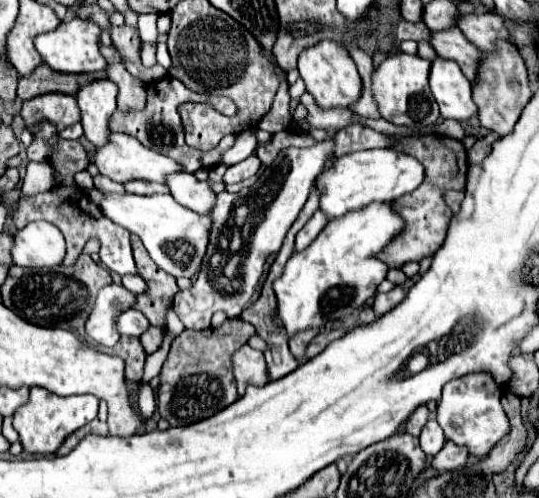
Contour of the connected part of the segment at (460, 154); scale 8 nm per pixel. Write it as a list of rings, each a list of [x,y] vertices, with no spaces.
[[[423,135],[415,139],[405,139],[405,143],[397,143],[393,147],[397,151],[405,151],[417,157],[425,167],[425,181],[415,191],[411,191],[409,195],[403,195],[399,201],[393,203],[395,209],[405,217],[405,223],[407,223],[405,231],[397,239],[393,239],[393,245],[381,251],[381,261],[389,263],[389,267],[401,269],[409,261],[419,263],[421,259],[431,257],[437,251],[437,247],[443,243],[449,219],[453,215],[443,199],[443,193],[445,191],[465,191],[469,163],[467,163],[467,151],[463,143],[443,137],[443,135]]]

